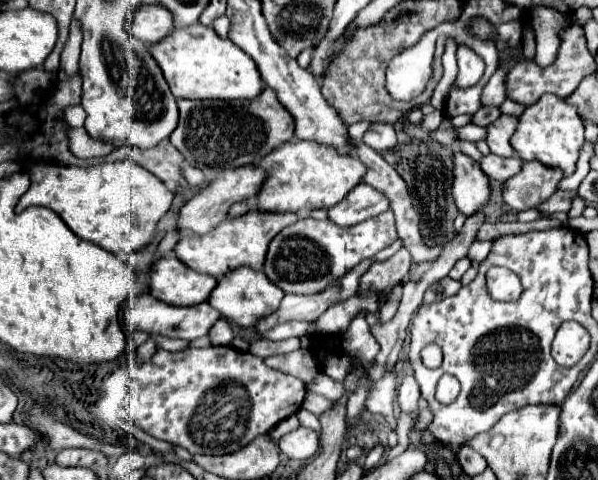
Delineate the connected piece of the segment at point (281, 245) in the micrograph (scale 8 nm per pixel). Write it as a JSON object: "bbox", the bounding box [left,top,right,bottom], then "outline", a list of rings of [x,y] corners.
{"bbox":[263,210,397,294],"outline":[[[391,210],[347,228],[341,228],[327,220],[301,218],[281,230],[277,238],[273,238],[273,242],[269,244],[263,272],[287,294],[317,294],[327,284],[339,280],[349,268],[369,256],[375,256],[379,250],[391,246],[395,240],[397,232]]]}

